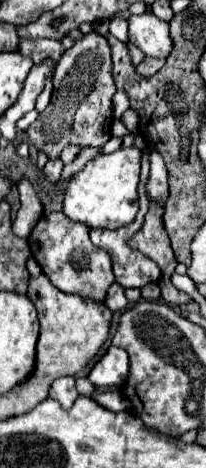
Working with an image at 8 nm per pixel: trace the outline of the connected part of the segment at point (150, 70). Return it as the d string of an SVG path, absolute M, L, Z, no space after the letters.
M145 56L145 60L137 66L137 74L141 74L141 76L153 76L155 72L161 70L163 64L165 64L165 58L149 58L149 56Z

